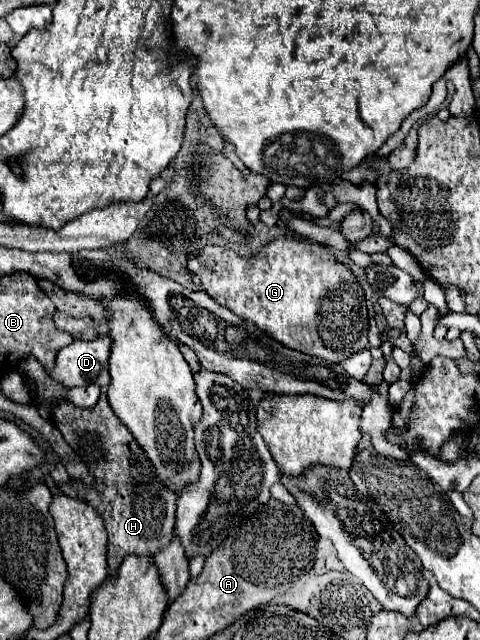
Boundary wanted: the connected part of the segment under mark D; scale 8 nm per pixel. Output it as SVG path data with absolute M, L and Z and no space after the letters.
M98 337L94 341L74 341L56 353L56 363L46 373L64 387L84 387L90 383L108 387L110 345L112 343L108 337Z

